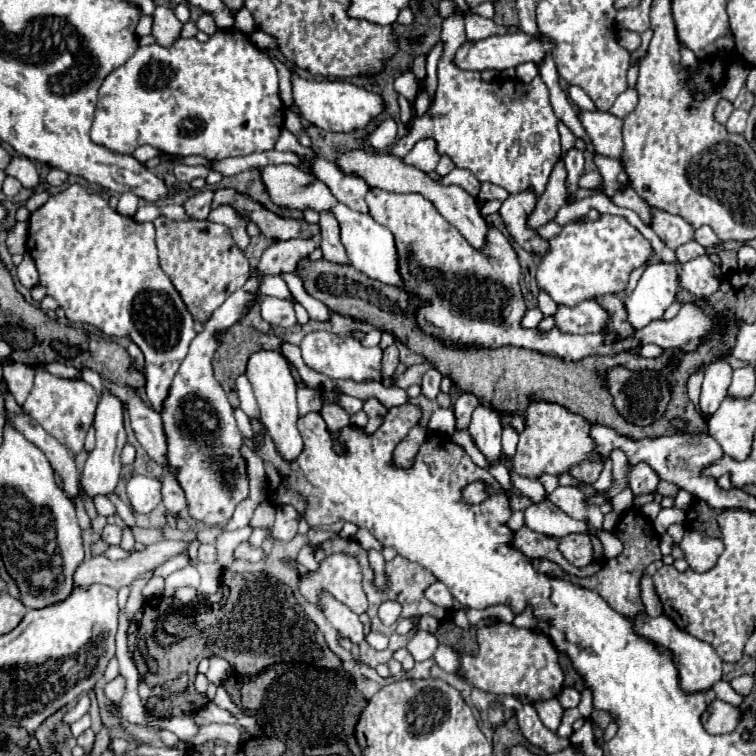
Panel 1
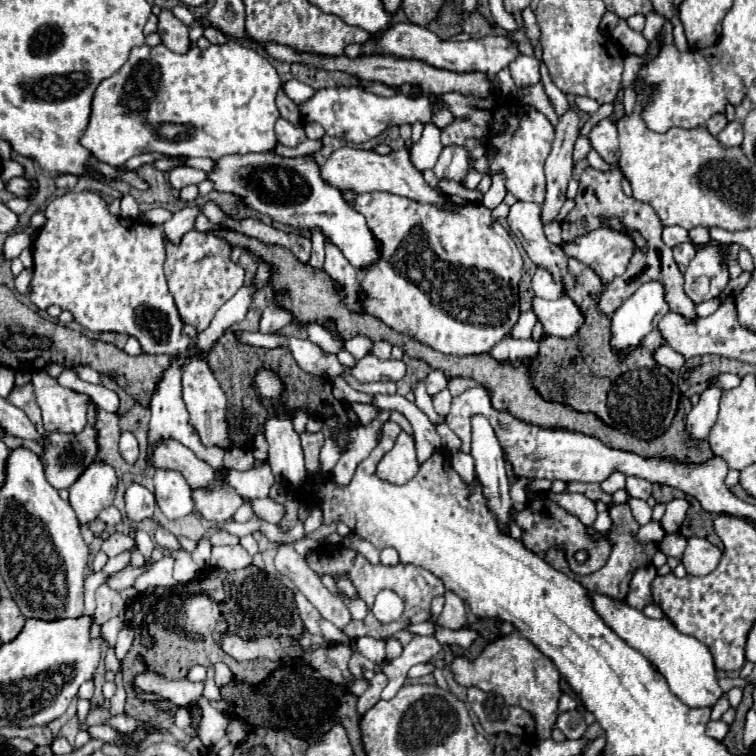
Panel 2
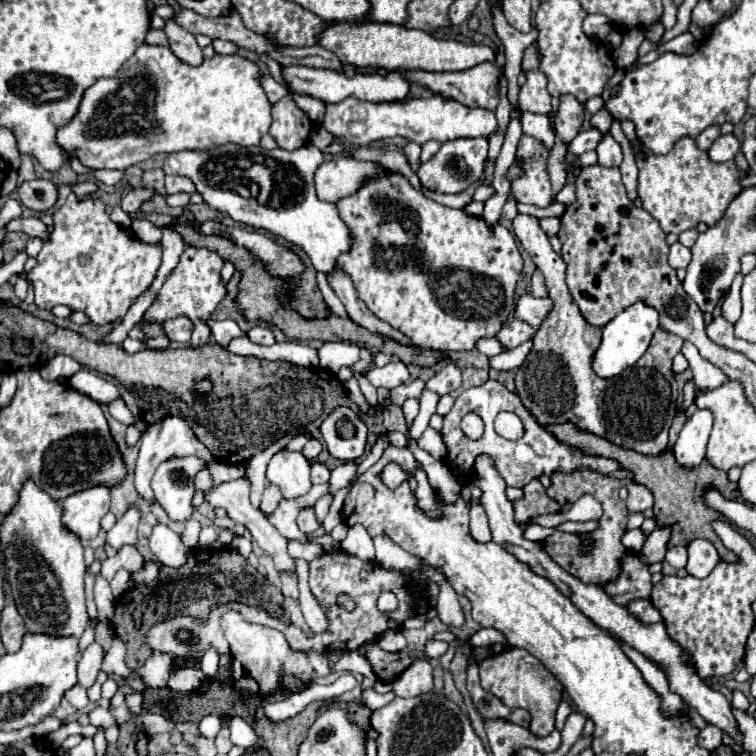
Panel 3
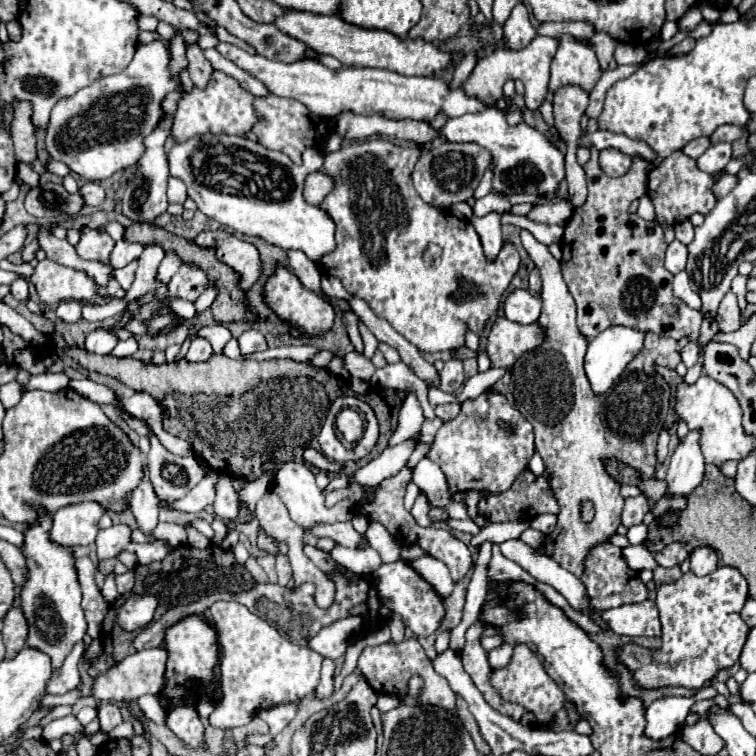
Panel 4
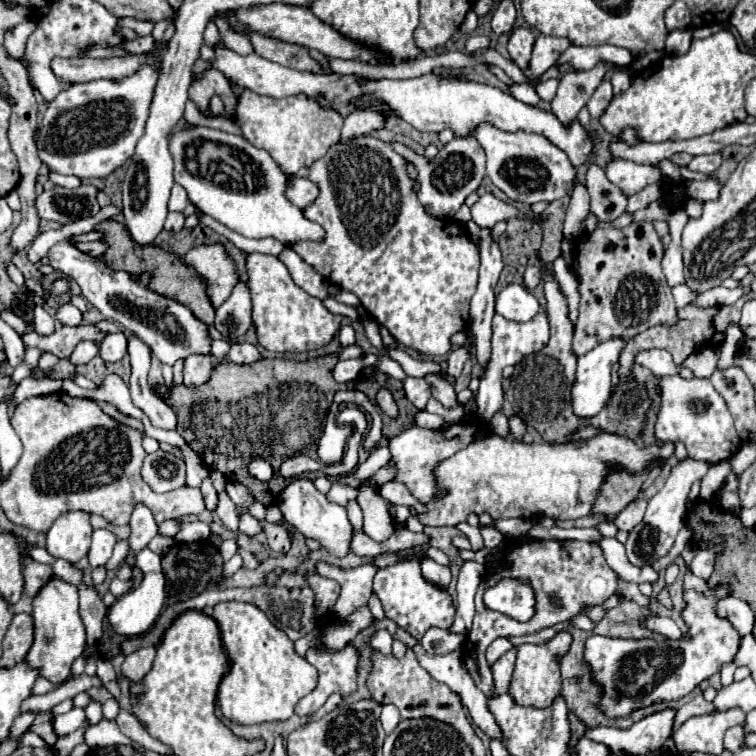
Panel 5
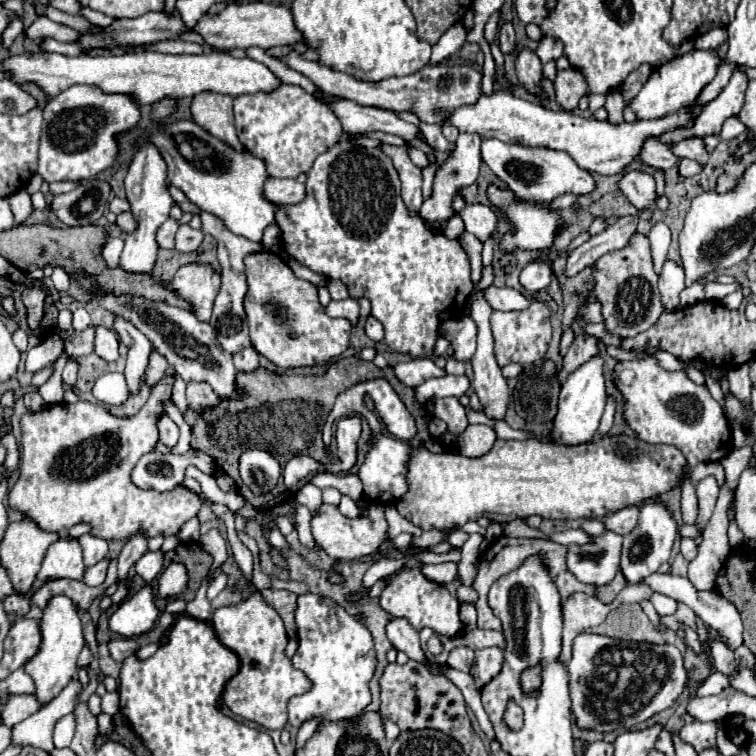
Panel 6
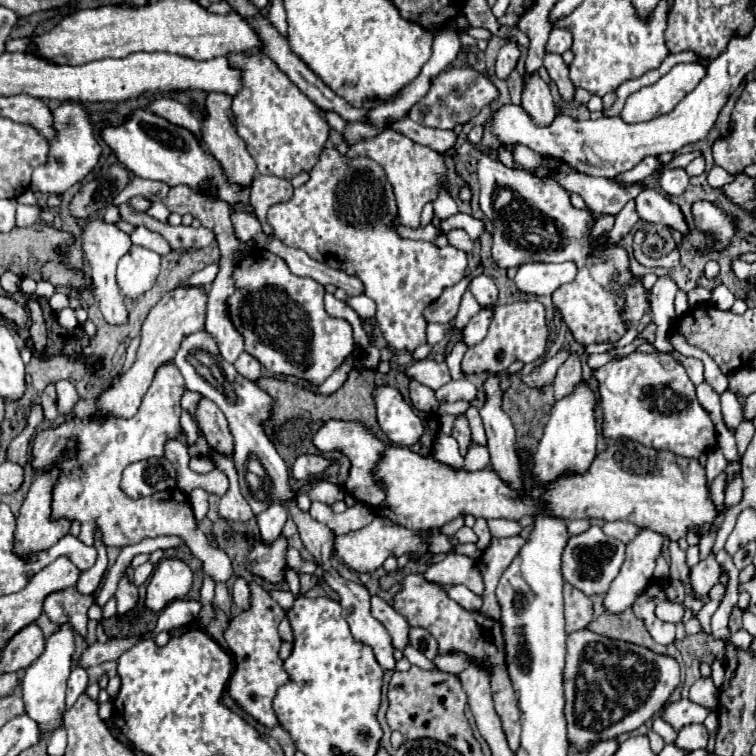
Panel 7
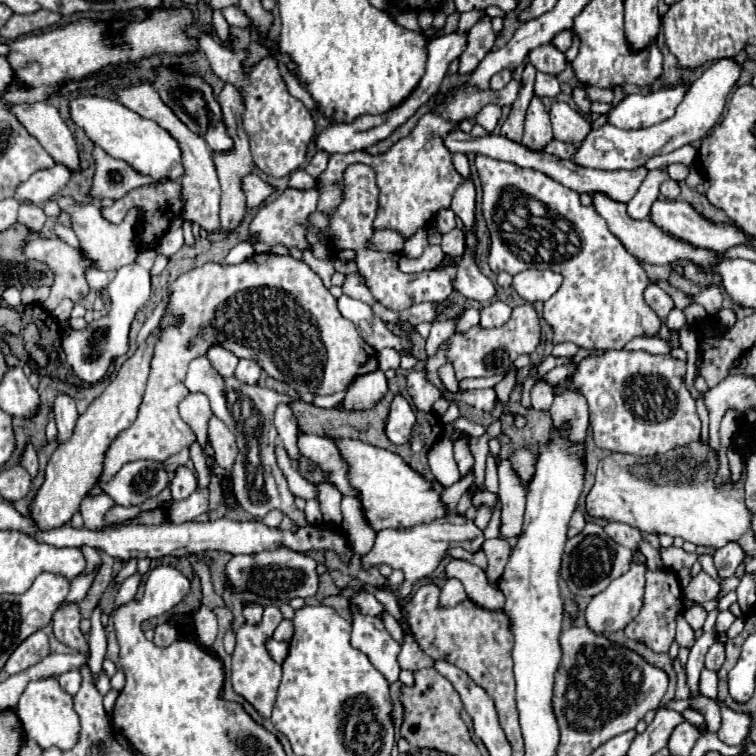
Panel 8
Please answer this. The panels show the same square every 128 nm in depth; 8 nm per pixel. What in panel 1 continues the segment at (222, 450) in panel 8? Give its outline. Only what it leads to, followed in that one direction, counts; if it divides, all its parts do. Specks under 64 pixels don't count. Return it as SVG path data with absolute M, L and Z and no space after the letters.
M160 216L154 220L154 226L162 270L170 276L194 322L206 322L208 316L248 280L248 258L236 248L230 230L224 224L214 224L210 220L176 222Z

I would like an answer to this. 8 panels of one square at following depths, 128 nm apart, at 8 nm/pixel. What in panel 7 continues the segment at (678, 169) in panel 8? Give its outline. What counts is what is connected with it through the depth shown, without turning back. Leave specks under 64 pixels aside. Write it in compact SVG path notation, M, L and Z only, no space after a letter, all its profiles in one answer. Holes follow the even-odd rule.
M690 152L690 154L678 154L670 164L662 164L658 170L668 170L668 168L686 168L688 162L692 162L700 152ZM568 164L560 166L560 172L554 176L554 180L560 180L560 184L568 188L568 192L580 194L588 204L588 210L596 214L610 214L610 216L616 216L630 198L636 198L646 188L642 184L620 188L612 180L580 174Z

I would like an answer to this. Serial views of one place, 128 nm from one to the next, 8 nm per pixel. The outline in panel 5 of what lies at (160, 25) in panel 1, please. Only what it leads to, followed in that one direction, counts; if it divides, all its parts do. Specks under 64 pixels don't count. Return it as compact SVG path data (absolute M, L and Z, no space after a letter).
M216 70L206 72L200 80L194 80L190 86L190 100L196 104L196 108L204 114L204 116L212 116L210 114L210 98L212 96L220 96L224 102L224 112L222 118L234 120L236 114L236 96L232 92L232 86L228 84L228 80L224 80L224 76Z

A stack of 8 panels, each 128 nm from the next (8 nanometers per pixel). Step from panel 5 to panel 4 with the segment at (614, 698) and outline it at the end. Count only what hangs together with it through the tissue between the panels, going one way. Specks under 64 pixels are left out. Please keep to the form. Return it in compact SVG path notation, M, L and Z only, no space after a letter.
M724 566L702 578L688 572L680 580L658 588L656 604L662 626L662 648L632 656L632 644L626 644L616 652L616 658L628 668L638 688L684 686L698 690L722 668L738 662L748 636L748 626L740 620L740 608L746 600L748 584L736 568Z

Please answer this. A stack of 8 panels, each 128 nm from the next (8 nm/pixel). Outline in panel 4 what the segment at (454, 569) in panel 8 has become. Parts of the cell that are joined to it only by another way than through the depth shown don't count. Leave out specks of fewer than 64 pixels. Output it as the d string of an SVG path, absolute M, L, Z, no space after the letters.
M424 556L424 558L418 558L418 560L410 562L410 564L416 568L416 572L418 572L426 582L430 582L430 584L434 586L434 590L436 590L442 598L450 596L450 592L452 592L452 588L454 588L454 580L450 578L450 572L448 572L448 568L446 568L444 562L436 560L436 558L432 558L432 556Z

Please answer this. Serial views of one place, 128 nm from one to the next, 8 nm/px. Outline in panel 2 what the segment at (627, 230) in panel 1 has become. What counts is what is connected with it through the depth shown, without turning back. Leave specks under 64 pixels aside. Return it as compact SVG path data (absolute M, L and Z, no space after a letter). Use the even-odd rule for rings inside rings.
M598 228L586 236L580 236L574 244L562 244L568 256L588 264L604 282L622 276L628 260L634 252L634 240L626 234ZM538 268L534 278L532 278L532 290L538 298L546 298L546 300L556 300L562 296L562 288L560 284L556 284L550 276L548 270Z

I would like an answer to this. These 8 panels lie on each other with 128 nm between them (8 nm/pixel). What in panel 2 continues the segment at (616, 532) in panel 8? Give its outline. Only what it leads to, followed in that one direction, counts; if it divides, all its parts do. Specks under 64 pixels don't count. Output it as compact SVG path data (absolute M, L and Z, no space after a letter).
M630 476L630 478L626 478L626 492L628 492L632 498L648 500L648 498L652 496L652 482Z

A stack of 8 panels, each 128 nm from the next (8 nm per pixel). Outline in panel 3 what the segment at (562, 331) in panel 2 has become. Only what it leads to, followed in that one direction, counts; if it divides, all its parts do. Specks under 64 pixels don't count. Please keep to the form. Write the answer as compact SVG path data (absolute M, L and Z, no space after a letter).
M522 294L514 308L514 318L530 324L532 328L538 328L548 314L548 308L552 308L552 300L548 298L534 298L532 294Z

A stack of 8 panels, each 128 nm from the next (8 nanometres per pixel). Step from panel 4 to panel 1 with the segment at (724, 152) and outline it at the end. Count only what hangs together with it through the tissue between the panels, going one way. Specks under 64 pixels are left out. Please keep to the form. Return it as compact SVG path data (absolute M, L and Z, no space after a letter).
M734 110L732 116L730 116L730 120L726 122L726 130L730 134L742 134L744 126L746 126L746 118L748 118L746 110Z

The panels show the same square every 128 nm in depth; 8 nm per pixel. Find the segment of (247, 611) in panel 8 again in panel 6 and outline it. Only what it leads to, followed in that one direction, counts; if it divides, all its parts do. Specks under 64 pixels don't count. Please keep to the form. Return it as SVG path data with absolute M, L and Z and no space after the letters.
M174 374L164 376L150 392L148 402L144 408L130 416L118 418L112 416L98 404L90 402L76 402L76 404L56 404L46 406L40 412L28 412L22 418L22 446L24 446L24 460L20 468L20 478L10 492L10 506L20 510L26 516L32 516L40 528L48 532L62 532L72 528L74 524L86 522L92 526L90 534L102 540L130 540L136 534L146 534L146 538L154 538L158 534L172 536L176 534L184 522L194 518L202 506L198 494L190 492L188 488L174 488L168 492L154 492L154 490L138 490L130 480L130 472L140 460L140 456L152 452L158 442L158 418L164 414L164 402L172 398Z

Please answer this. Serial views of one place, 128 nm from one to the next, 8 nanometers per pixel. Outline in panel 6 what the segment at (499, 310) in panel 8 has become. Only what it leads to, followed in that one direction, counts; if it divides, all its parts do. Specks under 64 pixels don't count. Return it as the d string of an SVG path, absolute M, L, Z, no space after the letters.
M458 316L448 318L440 324L440 336L444 336L452 348L454 348L454 358L456 360L470 360L476 352L476 322L470 320L470 316Z

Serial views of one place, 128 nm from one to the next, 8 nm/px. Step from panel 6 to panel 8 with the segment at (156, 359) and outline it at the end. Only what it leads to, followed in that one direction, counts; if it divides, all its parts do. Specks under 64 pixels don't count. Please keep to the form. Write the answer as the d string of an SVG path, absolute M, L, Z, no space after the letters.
M156 330L148 336L144 344L140 344L136 354L124 362L120 372L112 376L110 384L96 400L96 404L92 404L92 408L88 408L86 414L78 418L72 440L68 440L68 444L60 444L52 454L46 466L46 480L32 502L32 520L36 520L36 524L44 524L44 528L56 528L56 524L70 522L72 514L78 512L80 508L80 500L94 488L98 476L102 474L102 462L112 440L122 430L130 428L132 422L136 420L138 406L148 380L148 368L154 344L156 344Z

